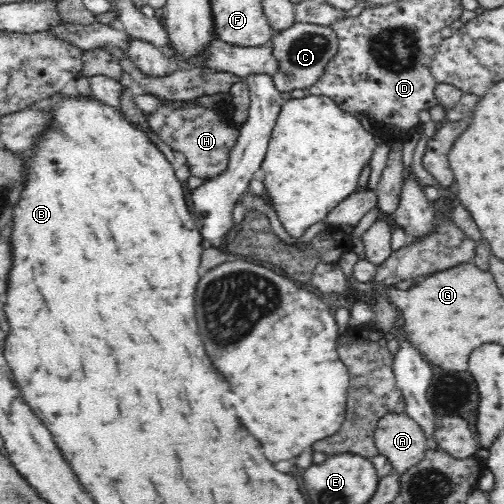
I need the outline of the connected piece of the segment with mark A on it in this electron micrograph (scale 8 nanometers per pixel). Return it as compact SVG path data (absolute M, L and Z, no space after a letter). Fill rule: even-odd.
M386 413L375 430L375 445L378 454L384 456L391 464L394 472L406 474L410 468L424 459L428 449L427 436L421 426L404 413Z

